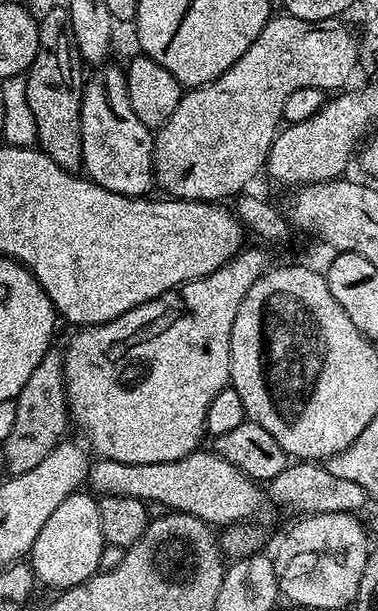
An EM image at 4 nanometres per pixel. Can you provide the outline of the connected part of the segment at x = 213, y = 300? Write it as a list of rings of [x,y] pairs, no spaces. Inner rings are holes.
[[[241,249],[235,258],[229,258],[222,268],[210,272],[210,276],[195,278],[192,282],[183,282],[181,286],[175,286],[162,296],[150,300],[146,304],[138,304],[130,308],[122,316],[118,316],[109,322],[103,322],[100,326],[86,326],[75,331],[76,335],[68,342],[68,351],[63,351],[64,360],[64,386],[68,390],[68,412],[74,426],[85,430],[92,437],[91,449],[101,458],[118,460],[122,464],[162,464],[166,460],[182,460],[182,456],[192,454],[206,438],[204,425],[206,424],[206,412],[210,409],[210,400],[218,396],[229,385],[232,376],[230,364],[230,336],[234,328],[234,316],[238,316],[238,308],[242,300],[246,300],[246,292],[269,269],[270,262],[260,250]]]

